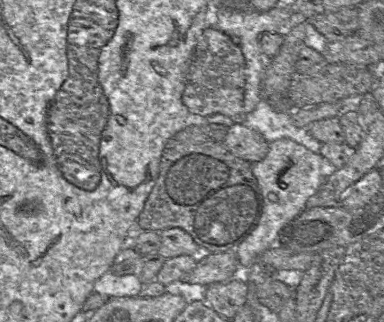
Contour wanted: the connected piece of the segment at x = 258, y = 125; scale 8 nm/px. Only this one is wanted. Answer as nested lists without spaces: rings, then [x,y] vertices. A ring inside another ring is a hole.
[[[260,100],[254,110],[245,115],[243,124],[259,132],[268,143],[289,138],[313,153],[320,152],[322,143],[312,137],[306,128],[295,126],[290,112],[275,111],[264,100]]]

